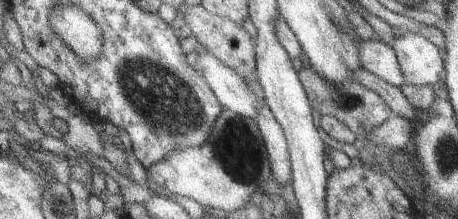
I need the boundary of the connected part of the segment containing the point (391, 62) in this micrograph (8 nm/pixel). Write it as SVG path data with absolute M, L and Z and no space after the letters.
M362 40L361 61L363 67L386 83L396 87L405 83L400 63L398 63L392 45L390 46L381 40Z

